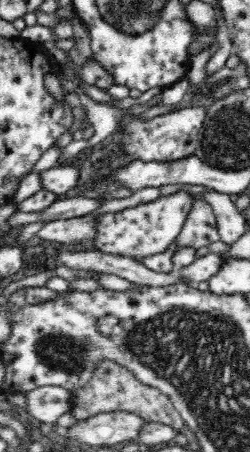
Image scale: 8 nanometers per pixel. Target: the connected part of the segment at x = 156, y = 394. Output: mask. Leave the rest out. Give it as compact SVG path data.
M103 360L94 371L94 376L72 394L72 413L76 421L81 421L97 413L112 411L137 414L145 422L157 422L171 426L177 433L182 433L181 431L185 428L183 418L168 395L156 387L149 387L140 382L127 368L113 361Z

